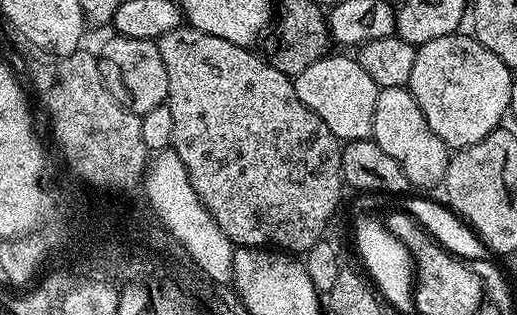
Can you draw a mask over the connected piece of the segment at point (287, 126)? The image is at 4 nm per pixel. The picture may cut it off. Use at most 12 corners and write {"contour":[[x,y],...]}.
{"contour":[[157,38],[172,148],[226,238],[305,254],[342,145],[253,48]]}

